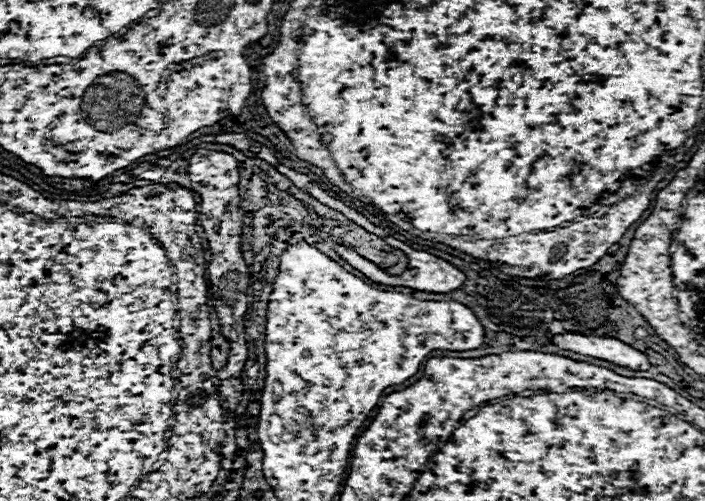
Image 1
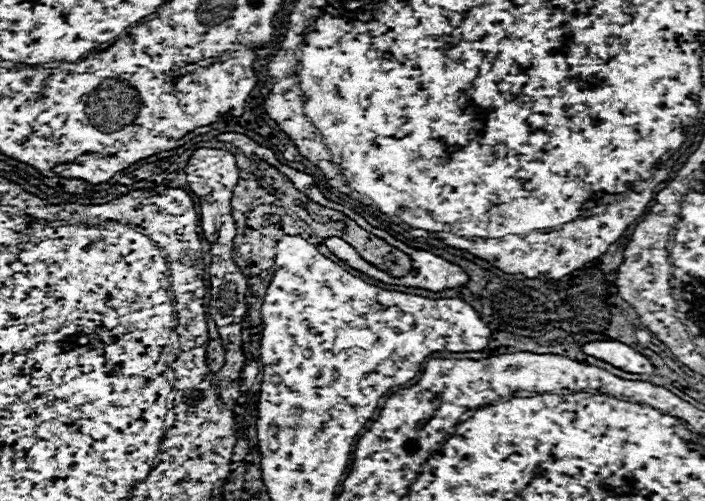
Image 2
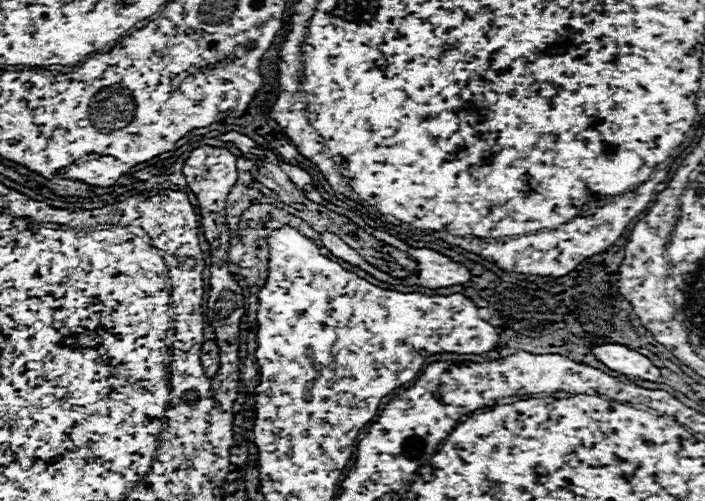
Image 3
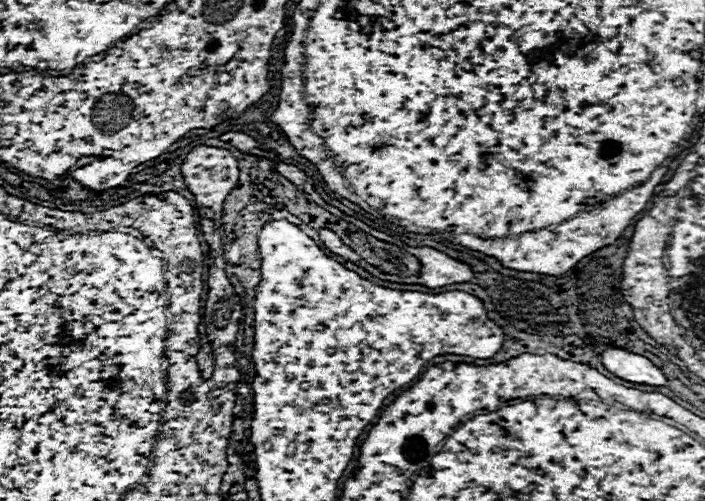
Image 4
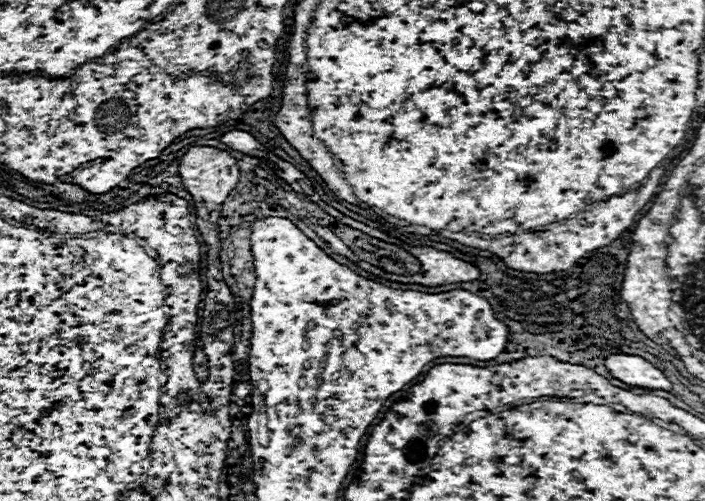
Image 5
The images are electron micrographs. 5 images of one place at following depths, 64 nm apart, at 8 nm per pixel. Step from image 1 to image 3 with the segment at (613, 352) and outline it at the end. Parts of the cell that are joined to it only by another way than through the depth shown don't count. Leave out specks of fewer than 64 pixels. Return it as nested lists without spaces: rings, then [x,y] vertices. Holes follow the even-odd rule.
[[[602,344],[602,346],[592,346],[590,352],[604,362],[608,368],[626,374],[630,378],[642,378],[650,382],[658,382],[660,370],[642,354],[630,350],[624,344]]]

